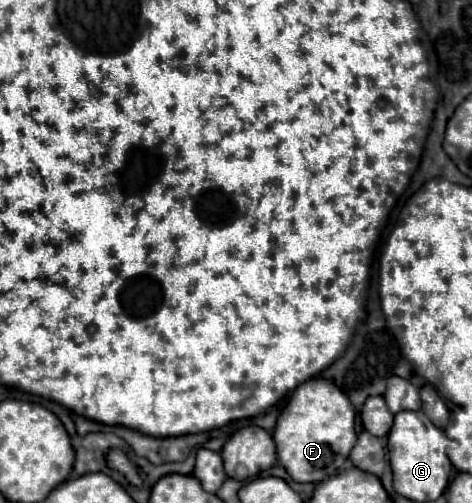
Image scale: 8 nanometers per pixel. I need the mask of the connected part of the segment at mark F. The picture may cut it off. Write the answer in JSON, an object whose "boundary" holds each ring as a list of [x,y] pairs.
{"boundary":[[[319,377],[301,383],[281,411],[273,431],[279,463],[297,483],[319,483],[335,475],[357,441],[353,425],[355,409],[333,381]]]}

